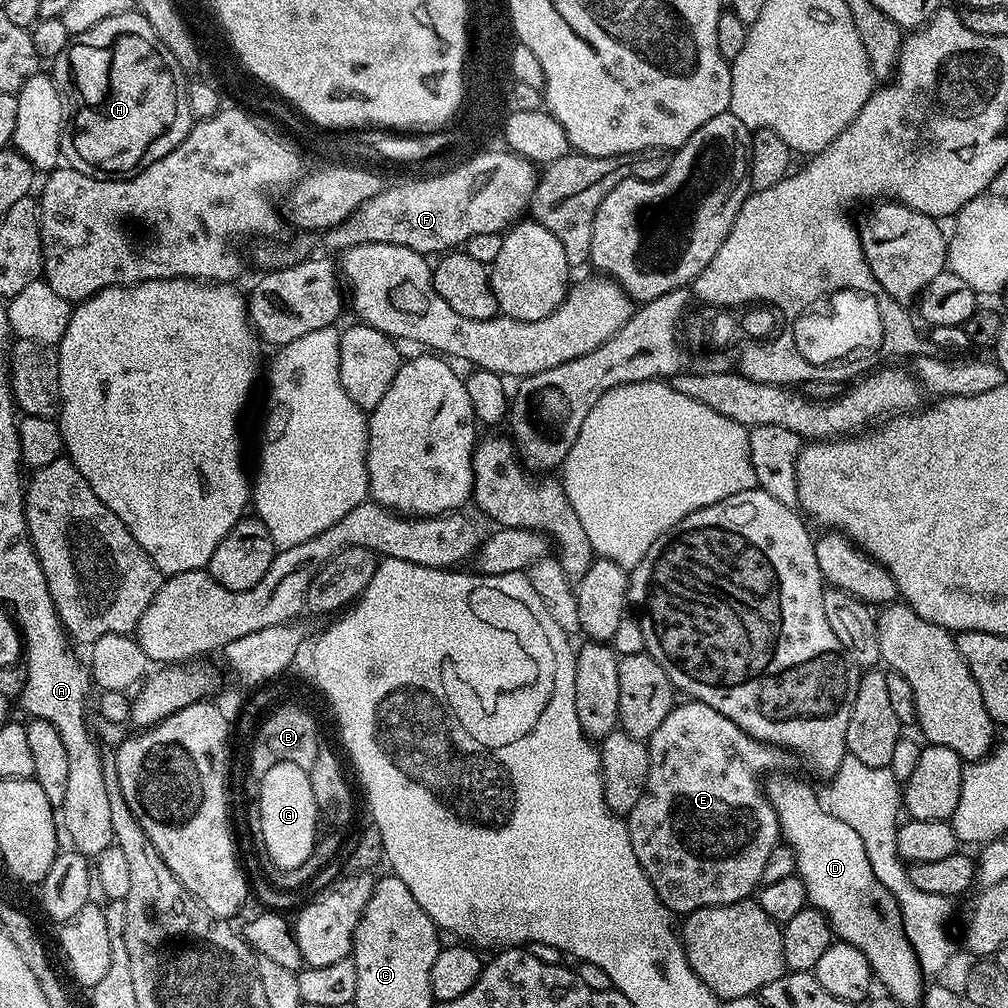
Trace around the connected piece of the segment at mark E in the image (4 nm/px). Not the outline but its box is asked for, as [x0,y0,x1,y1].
[626,699,782,914]

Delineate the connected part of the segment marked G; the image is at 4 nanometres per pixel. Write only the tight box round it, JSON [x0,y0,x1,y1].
[258,762,318,874]

